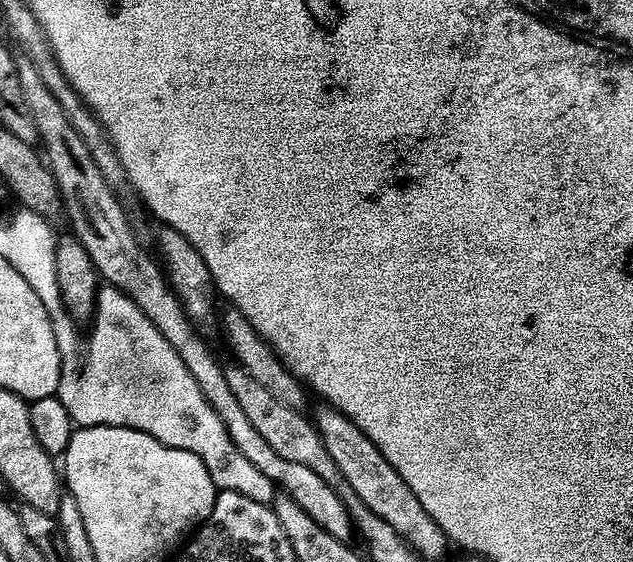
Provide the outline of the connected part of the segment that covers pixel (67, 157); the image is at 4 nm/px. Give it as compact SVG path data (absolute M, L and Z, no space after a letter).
M24 56L17 58L17 67L23 97L27 99L31 116L35 119L35 128L45 164L52 172L55 184L61 193L64 217L69 217L69 222L73 225L72 237L81 241L83 248L87 248L87 256L91 256L98 275L108 285L115 287L116 290L122 290L145 313L147 320L151 320L151 324L155 324L155 328L163 332L163 340L167 340L167 344L171 344L171 348L179 352L179 360L183 360L183 364L187 364L187 372L195 376L195 384L199 384L199 392L203 392L207 404L211 404L219 420L223 420L227 428L227 436L231 436L235 448L239 448L239 452L243 452L243 456L247 456L247 460L251 460L251 464L255 464L255 468L259 468L259 472L263 472L263 476L267 476L267 480L271 480L280 493L286 494L295 504L299 504L303 511L307 512L307 516L315 520L324 532L330 533L341 542L352 543L355 538L353 518L341 498L316 472L307 468L307 464L299 464L295 460L283 460L283 456L279 456L279 452L275 452L275 448L271 448L271 444L267 444L267 440L263 440L263 436L259 436L259 432L251 428L247 415L243 412L243 408L239 408L231 387L227 385L225 366L217 363L217 358L209 351L208 344L197 335L198 327L185 314L185 309L181 307L181 302L173 293L173 288L169 285L162 267L141 251L141 246L137 243L132 228L129 227L125 210L117 199L118 191L110 186L103 172L99 172L91 152L87 149L87 144L83 144L79 132L71 128L71 120L67 120L67 112L63 112L59 100L51 96L51 88L43 84L43 79L39 76L39 68L35 68L35 64Z

